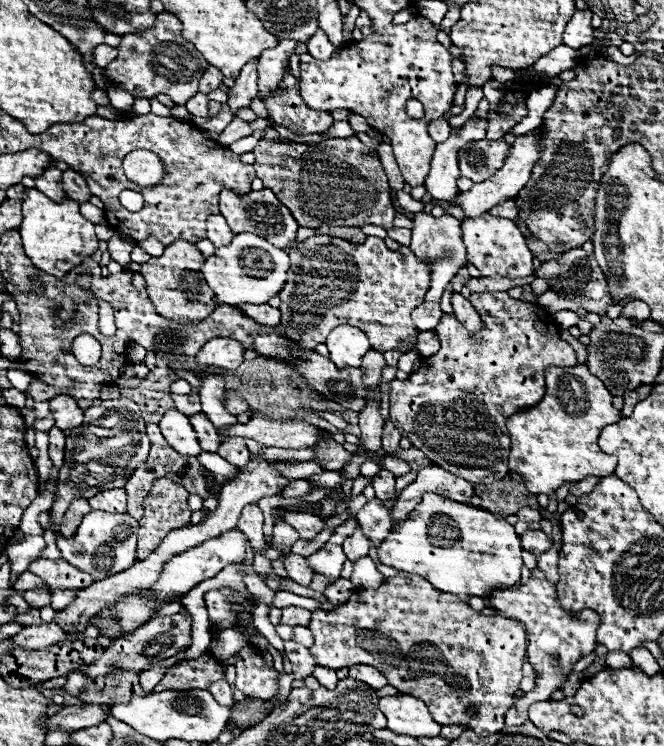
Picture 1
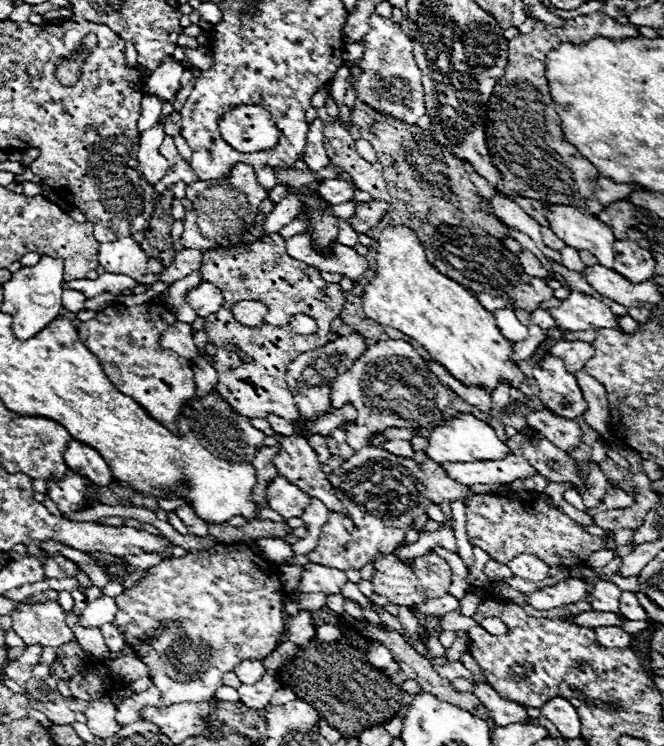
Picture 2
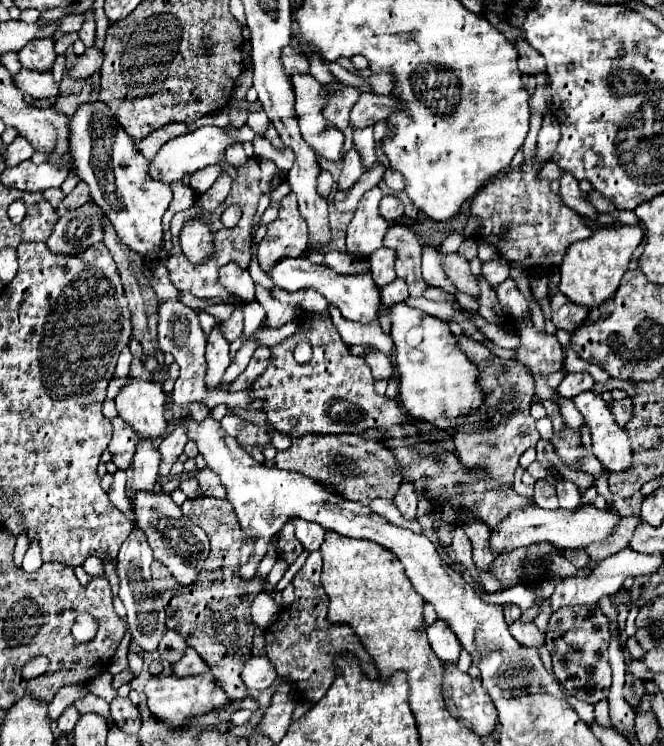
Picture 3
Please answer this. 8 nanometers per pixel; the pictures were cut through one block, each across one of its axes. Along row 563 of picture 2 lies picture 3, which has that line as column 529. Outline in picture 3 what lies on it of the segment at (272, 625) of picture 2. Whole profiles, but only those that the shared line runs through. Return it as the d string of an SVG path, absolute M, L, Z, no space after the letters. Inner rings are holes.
M528 160L524 164L520 164L518 168L514 170L508 170L504 172L500 178L492 180L492 184L486 184L472 200L472 214L478 216L480 220L480 228L478 228L478 234L480 234L480 240L484 238L484 242L492 244L498 248L498 252L510 260L510 262L518 262L522 264L524 268L550 268L550 266L560 266L562 258L564 258L564 252L570 244L578 242L578 240L584 240L592 234L592 230L584 224L582 216L578 216L576 212L572 212L572 208L568 208L558 194L552 194L550 192L550 182L548 180L538 180L536 174L538 174L538 168L540 164L536 164L536 160Z

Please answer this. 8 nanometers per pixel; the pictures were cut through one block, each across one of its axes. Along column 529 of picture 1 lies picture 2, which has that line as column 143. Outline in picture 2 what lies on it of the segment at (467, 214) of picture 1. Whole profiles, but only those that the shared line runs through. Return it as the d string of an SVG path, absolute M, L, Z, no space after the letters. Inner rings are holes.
M158 122L154 128L146 130L140 136L140 152L138 152L138 164L136 170L140 172L142 180L158 184L162 180L162 176L166 174L166 170L170 168L168 160L158 152L158 146L164 140L164 124Z

